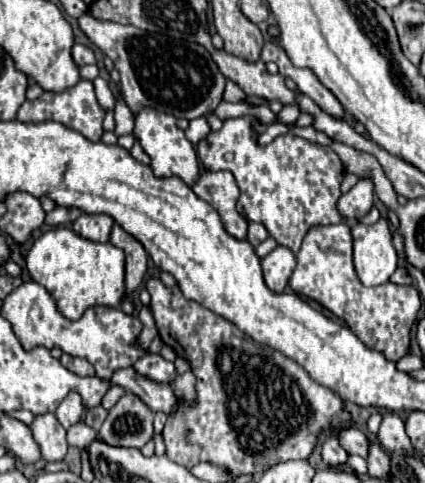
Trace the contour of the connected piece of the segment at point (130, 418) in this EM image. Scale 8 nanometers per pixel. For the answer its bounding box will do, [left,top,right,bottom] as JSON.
[99,394,153,448]

